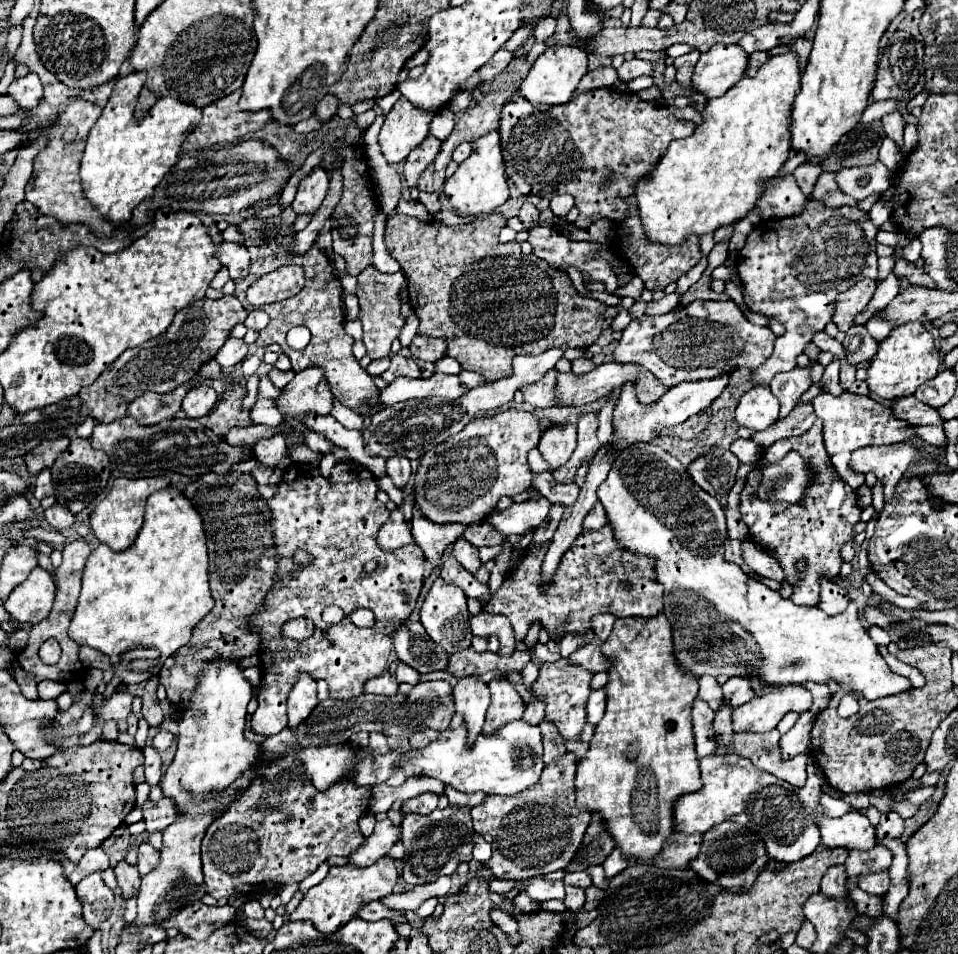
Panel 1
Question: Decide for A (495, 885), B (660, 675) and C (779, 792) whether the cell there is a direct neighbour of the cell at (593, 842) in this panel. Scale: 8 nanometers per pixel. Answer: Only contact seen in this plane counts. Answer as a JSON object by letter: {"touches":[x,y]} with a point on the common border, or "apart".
{"A":"apart","B":{"touches":[605,829]},"C":"apart"}

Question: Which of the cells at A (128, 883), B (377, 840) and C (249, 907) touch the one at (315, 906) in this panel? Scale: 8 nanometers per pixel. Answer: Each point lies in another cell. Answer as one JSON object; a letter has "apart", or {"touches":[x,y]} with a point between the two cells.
{"A":"apart","B":{"touches":[366,866]},"C":"apart"}

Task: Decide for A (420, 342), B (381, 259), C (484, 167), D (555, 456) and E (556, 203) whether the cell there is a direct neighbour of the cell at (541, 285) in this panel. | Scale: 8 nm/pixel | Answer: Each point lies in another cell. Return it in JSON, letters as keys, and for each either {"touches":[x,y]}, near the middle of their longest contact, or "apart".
{"A":{"touches":[436,337]},"B":{"touches":[387,247]},"C":{"touches":[484,215]},"D":"apart","E":"apart"}

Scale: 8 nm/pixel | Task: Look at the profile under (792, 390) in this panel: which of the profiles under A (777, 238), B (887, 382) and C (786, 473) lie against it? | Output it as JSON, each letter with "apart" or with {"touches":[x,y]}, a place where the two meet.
{"A":{"touches":[781,372]},"B":"apart","C":"apart"}

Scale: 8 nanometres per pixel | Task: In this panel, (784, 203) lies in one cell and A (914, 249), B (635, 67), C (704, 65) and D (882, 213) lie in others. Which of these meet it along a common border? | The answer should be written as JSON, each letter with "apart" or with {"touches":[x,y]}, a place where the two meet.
{"A":"apart","B":"apart","C":"apart","D":"apart"}

